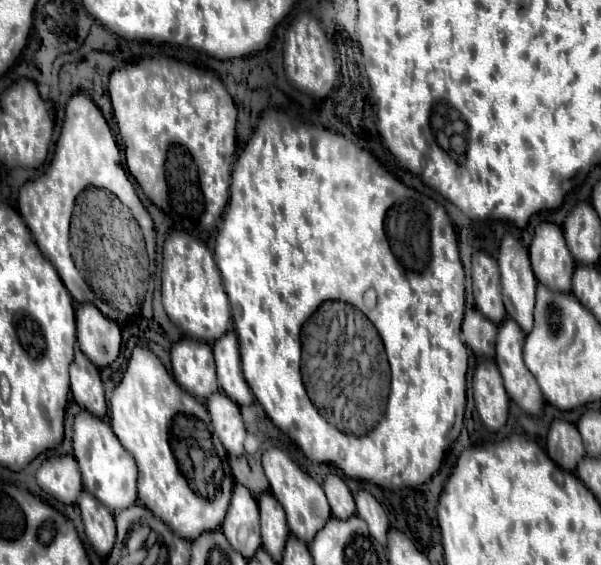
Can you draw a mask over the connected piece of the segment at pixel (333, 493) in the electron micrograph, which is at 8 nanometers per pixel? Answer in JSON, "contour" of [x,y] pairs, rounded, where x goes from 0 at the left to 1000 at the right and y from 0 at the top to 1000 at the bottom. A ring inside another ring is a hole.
{"contour":[[[546,839],[539,846],[539,871],[546,878],[546,888],[549,888],[549,899],[552,899],[552,910],[559,917],[579,917],[592,906],[592,892],[589,892],[589,878],[586,871],[579,867],[576,853],[559,839]]]}

